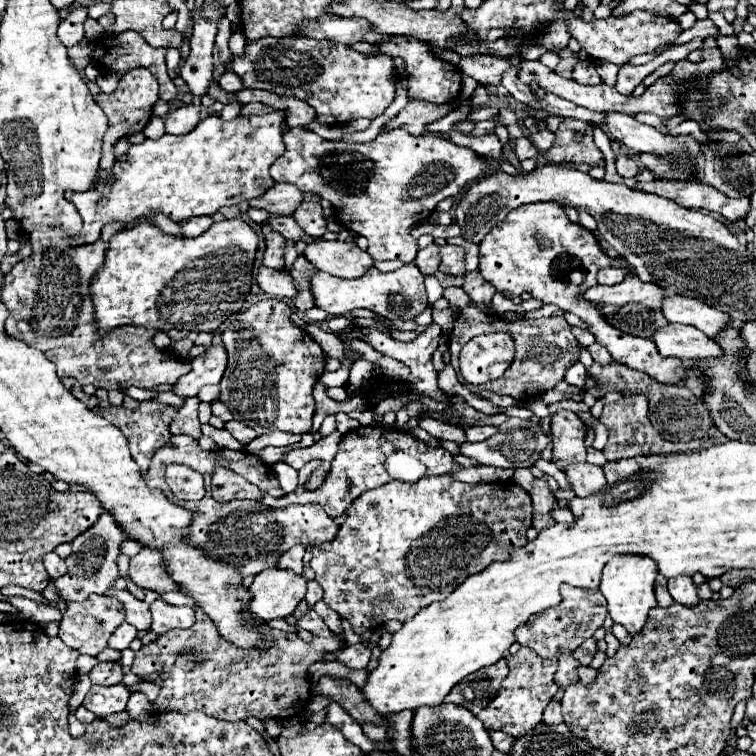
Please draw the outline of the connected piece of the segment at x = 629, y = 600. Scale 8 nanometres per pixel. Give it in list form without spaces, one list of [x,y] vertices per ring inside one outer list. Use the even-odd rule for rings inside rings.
[[[616,555],[608,565],[604,565],[600,591],[608,601],[608,613],[614,619],[614,623],[620,623],[626,627],[630,635],[638,633],[648,617],[648,611],[656,607],[654,597],[654,581],[656,581],[656,561],[650,557],[640,555]]]

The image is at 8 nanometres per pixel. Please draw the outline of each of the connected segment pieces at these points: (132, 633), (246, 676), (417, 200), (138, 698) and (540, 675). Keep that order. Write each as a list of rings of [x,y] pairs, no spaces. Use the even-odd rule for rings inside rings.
[[[122,623],[114,633],[112,633],[112,637],[110,637],[110,641],[108,641],[108,647],[112,647],[112,649],[126,649],[134,639],[136,639],[136,629],[130,625],[130,623]]]
[[[196,609],[196,623],[190,629],[176,629],[160,635],[154,643],[144,645],[136,653],[136,665],[140,665],[140,677],[146,681],[154,681],[162,687],[158,699],[156,699],[156,711],[204,711],[210,717],[224,719],[224,721],[242,721],[250,715],[258,719],[288,719],[294,717],[298,711],[302,711],[308,705],[310,697],[310,681],[308,681],[308,667],[314,661],[324,659],[326,653],[334,653],[340,649],[342,639],[340,637],[312,637],[310,643],[302,641],[296,633],[270,633],[270,627],[260,623],[260,633],[264,633],[272,645],[264,649],[240,649],[232,645],[230,641],[224,641],[216,633],[216,625],[212,625],[212,619],[202,611]]]
[[[294,127],[284,135],[286,151],[278,157],[270,175],[276,183],[294,183],[300,191],[312,191],[318,197],[330,201],[336,207],[340,223],[354,231],[356,235],[364,235],[368,239],[368,253],[376,259],[400,259],[404,263],[412,263],[418,253],[418,243],[410,235],[410,227],[426,221],[436,205],[446,197],[456,197],[462,193],[472,181],[482,179],[486,173],[494,169],[494,159],[482,157],[468,147],[454,145],[446,137],[436,135],[420,135],[414,137],[402,129],[392,129],[380,133],[370,143],[346,143],[346,141],[326,141],[318,137],[314,131]]]
[[[132,691],[128,705],[126,705],[126,711],[130,713],[132,719],[146,721],[146,717],[150,717],[150,713],[152,713],[152,705],[142,691]]]
[[[520,647],[520,651],[514,655],[508,655],[506,661],[510,667],[510,675],[502,683],[496,699],[486,709],[480,711],[478,719],[484,723],[486,729],[498,729],[512,737],[520,737],[520,735],[526,735],[526,731],[534,729],[542,721],[544,707],[558,691],[558,685],[554,681],[558,659],[556,657],[540,659],[534,651]]]

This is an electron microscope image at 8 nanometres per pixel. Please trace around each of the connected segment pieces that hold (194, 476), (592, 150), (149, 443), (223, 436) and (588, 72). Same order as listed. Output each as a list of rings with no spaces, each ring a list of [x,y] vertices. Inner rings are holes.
[[[170,465],[166,469],[166,483],[172,489],[172,493],[182,501],[204,497],[202,475],[186,465]]]
[[[572,117],[562,119],[556,131],[554,145],[548,151],[544,151],[542,157],[556,165],[566,165],[566,163],[598,165],[604,159],[602,151],[592,141],[592,125],[588,121],[580,121]],[[574,131],[582,131],[584,139],[580,143],[574,141]]]
[[[142,401],[138,409],[130,411],[118,411],[118,415],[136,415],[138,417],[138,429],[132,431],[132,419],[130,423],[122,425],[122,433],[126,435],[128,443],[134,443],[134,461],[138,463],[142,475],[148,471],[152,455],[164,447],[170,441],[170,423],[176,417],[178,409],[172,405],[164,405],[158,401]]]
[[[207,423],[201,425],[201,432],[203,435],[210,437],[220,449],[243,450],[243,445],[234,439],[226,429],[217,429]]]
[[[576,63],[572,77],[574,77],[578,83],[584,83],[584,85],[600,85],[600,83],[602,83],[602,79],[600,79],[600,75],[596,73],[594,65],[586,65],[586,63]]]

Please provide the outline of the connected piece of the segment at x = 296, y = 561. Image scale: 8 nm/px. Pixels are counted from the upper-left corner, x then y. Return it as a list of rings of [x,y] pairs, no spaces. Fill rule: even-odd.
[[[296,545],[292,549],[288,549],[280,561],[278,561],[278,567],[280,569],[290,569],[294,571],[296,575],[302,575],[302,555],[304,555],[304,547],[302,545]]]

